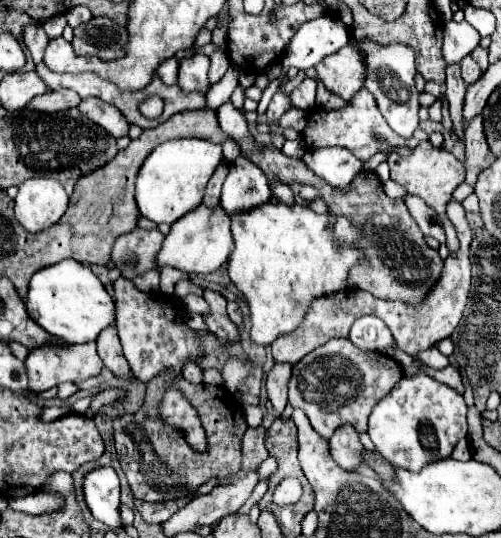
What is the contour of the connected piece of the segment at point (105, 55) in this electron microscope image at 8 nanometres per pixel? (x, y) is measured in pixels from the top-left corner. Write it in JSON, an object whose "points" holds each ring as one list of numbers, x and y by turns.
{"points":[[91,18,75,30,73,48,77,54,91,54,101,60,119,60,125,56,129,34,111,18]]}

